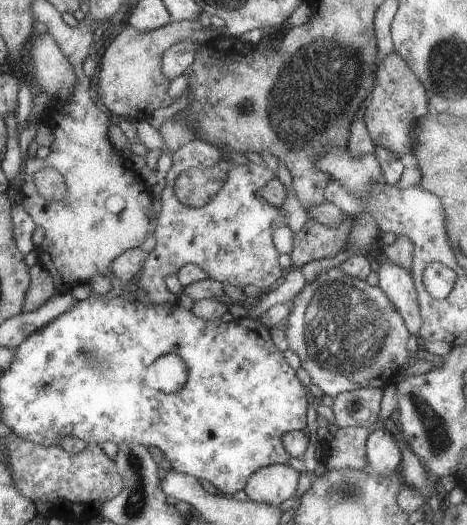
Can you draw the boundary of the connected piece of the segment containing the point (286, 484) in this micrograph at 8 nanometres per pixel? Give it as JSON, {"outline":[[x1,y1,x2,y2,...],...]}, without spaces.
{"outline":[[273,464,257,470,244,487,249,499,279,506,297,491,300,473,287,464]]}

